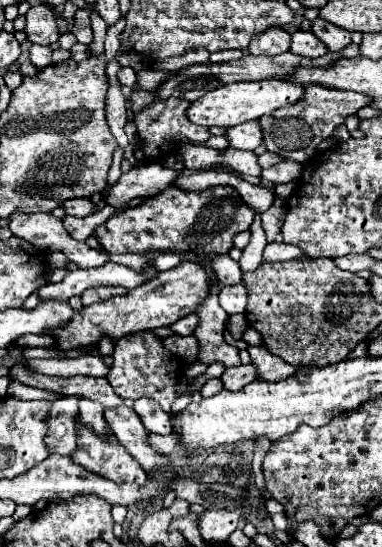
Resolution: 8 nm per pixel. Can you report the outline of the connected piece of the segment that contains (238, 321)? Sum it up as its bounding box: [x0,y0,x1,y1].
[228,313,244,339]

